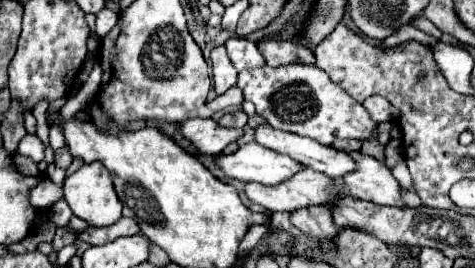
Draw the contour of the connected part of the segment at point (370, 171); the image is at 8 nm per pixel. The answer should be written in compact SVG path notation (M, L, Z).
M361 151L351 153L351 157L357 163L357 171L345 175L343 181L353 197L371 201L375 205L407 207L407 203L401 197L401 185L391 175L389 167L385 167L373 157L363 155Z

